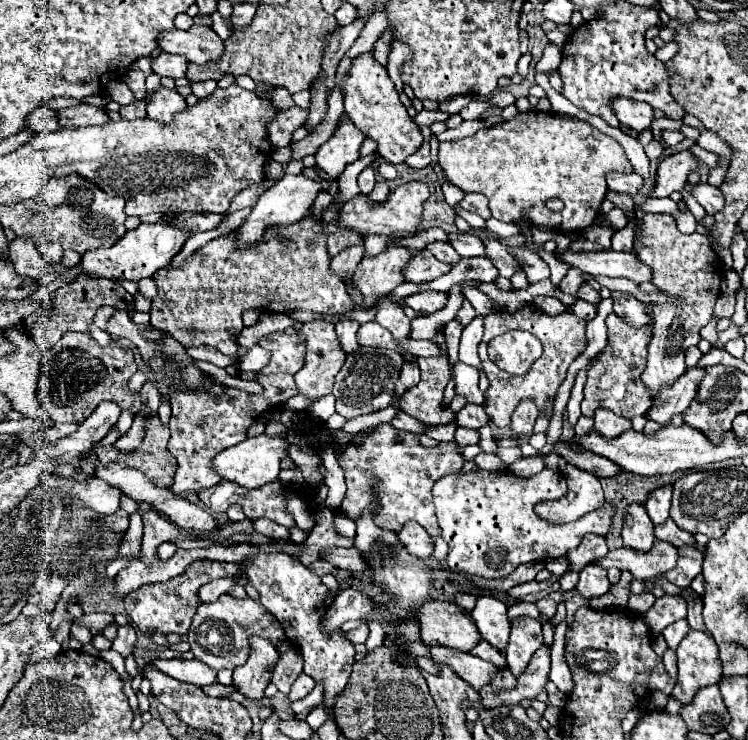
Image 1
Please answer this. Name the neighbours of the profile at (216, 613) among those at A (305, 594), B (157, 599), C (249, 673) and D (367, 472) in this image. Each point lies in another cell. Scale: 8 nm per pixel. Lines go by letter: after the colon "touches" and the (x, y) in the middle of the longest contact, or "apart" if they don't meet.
A: touches (275, 617)
B: touches (193, 618)
C: touches (248, 647)
D: apart

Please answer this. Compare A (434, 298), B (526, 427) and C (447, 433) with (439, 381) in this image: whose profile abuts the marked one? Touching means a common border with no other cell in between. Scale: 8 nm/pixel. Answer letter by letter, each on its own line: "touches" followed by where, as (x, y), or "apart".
A: apart
B: apart
C: touches (442, 424)

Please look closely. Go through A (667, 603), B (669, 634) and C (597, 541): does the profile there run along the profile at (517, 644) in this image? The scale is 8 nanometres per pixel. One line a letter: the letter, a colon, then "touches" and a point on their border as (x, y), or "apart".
A: apart
B: apart
C: apart

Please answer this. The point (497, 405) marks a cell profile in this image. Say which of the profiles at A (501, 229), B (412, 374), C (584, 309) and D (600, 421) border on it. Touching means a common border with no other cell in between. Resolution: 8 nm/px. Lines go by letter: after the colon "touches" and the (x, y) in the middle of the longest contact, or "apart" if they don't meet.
A: apart
B: apart
C: touches (577, 315)
D: apart

